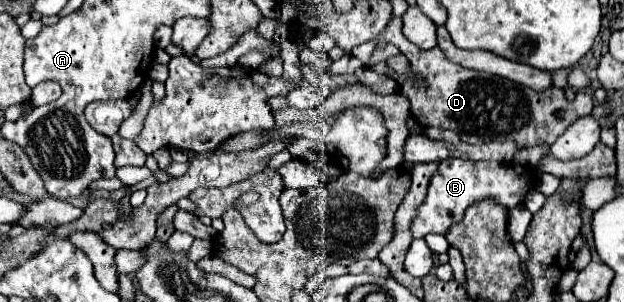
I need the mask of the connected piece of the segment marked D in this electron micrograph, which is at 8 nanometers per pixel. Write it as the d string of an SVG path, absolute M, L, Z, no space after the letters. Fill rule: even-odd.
M392 17L390 23L382 33L372 41L368 41L356 47L352 51L354 57L362 59L365 64L369 61L376 41L386 41L396 45L402 55L412 65L410 75L398 75L387 68L386 62L376 62L367 67L378 75L391 77L398 83L398 90L402 95L410 99L410 111L412 115L424 125L424 127L440 127L440 129L452 129L460 135L464 143L490 143L490 141L514 141L520 149L528 149L534 145L552 145L574 119L580 119L588 115L594 107L592 95L578 91L574 101L566 101L564 91L558 87L548 87L544 91L534 91L530 87L512 83L504 77L496 77L484 71L474 71L466 67L458 67L456 63L450 63L440 47L432 49L420 49L414 43L410 43L402 33L403 21L401 17ZM417 75L422 75L428 83L426 89L414 89L414 85L404 83L405 80L415 80Z

